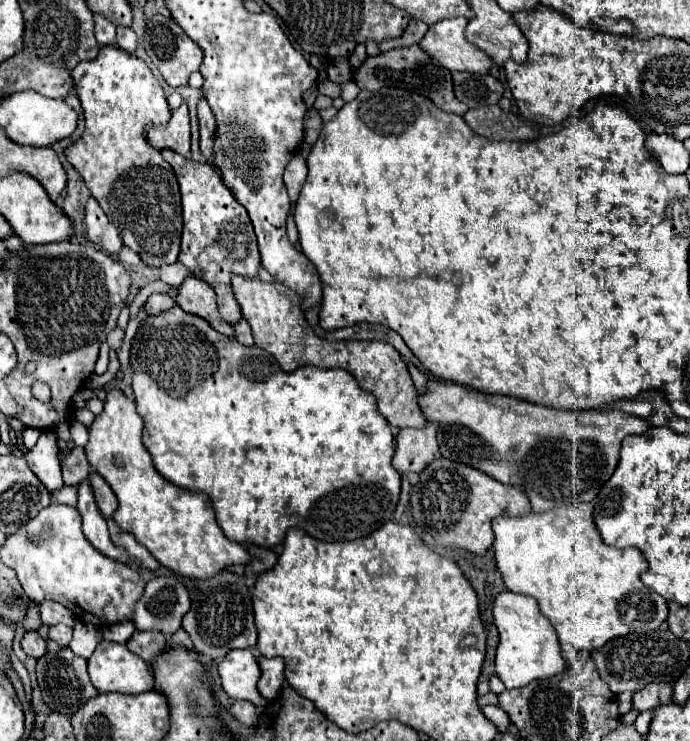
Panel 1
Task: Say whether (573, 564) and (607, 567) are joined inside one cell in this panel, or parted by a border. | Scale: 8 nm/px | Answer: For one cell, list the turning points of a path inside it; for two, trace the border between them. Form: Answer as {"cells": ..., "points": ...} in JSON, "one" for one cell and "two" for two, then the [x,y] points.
{"cells":"one","points":[[589,564]]}

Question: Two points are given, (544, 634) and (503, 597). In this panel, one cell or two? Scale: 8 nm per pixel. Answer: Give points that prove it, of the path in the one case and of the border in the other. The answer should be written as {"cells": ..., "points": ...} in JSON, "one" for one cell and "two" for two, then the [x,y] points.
{"cells":"one","points":[[529,623],[522,613]]}

